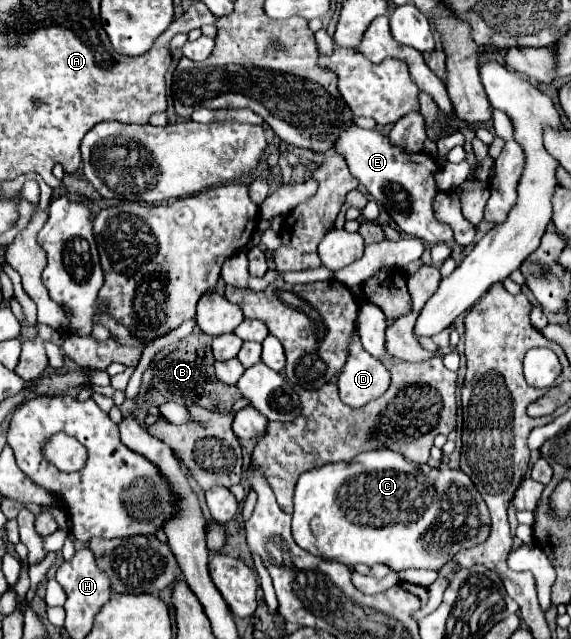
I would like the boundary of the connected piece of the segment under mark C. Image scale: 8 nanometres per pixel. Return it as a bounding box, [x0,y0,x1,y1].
[291,450,491,572]

